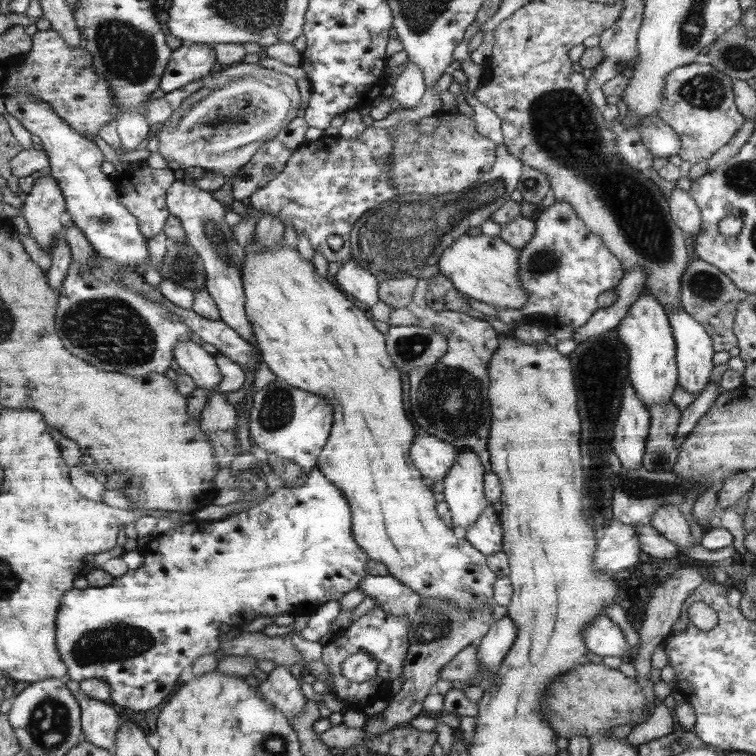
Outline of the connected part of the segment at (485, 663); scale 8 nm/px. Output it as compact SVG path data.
M508 615L493 622L489 633L482 637L477 646L477 657L481 662L481 668L487 670L499 668L506 653L514 644L516 632L518 632L516 625Z

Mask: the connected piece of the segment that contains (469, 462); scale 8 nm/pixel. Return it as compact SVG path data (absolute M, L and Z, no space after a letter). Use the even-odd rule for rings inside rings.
M469 448L459 451L458 460L444 479L441 499L449 506L451 524L456 528L471 528L482 516L489 499L485 496L485 467L479 456Z

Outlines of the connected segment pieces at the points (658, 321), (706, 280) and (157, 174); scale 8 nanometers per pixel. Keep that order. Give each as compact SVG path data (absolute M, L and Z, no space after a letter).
M644 290L620 321L617 333L629 354L629 382L642 404L649 409L649 406L657 402L670 400L679 383L676 382L679 372L676 372L676 338L665 307Z
M694 260L686 270L681 282L681 300L685 311L693 315L698 322L705 326L705 329L714 339L715 349L730 350L737 346L738 339L733 331L737 306L741 300L746 298L747 292L736 287L728 276L705 260Z
M146 165L145 167L132 167L130 170L119 172L119 176L114 178L114 182L117 182L116 187L121 201L136 215L140 223L141 233L148 239L163 232L164 223L169 215L166 202L167 193L172 188L173 182L176 181L173 171L169 167L156 169Z

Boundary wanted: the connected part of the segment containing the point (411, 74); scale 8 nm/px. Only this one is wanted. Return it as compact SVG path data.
M407 61L404 66L404 71L390 86L389 94L393 100L402 104L403 108L410 110L420 104L428 86L425 83L424 71L420 70L418 65Z

